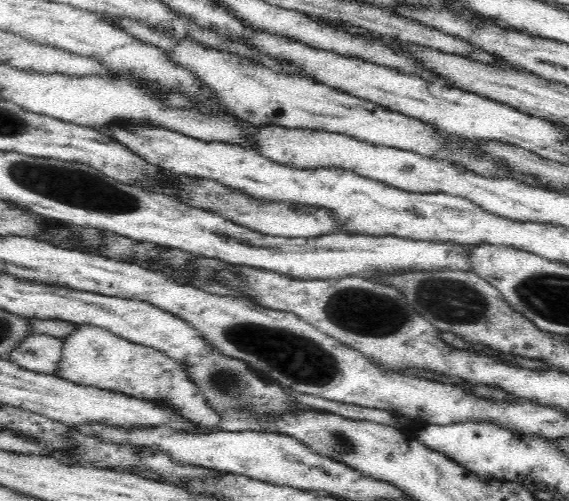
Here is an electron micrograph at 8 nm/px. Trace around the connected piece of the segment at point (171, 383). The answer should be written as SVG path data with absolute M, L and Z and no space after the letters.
M77 325L65 337L55 375L83 386L98 386L127 396L138 396L161 404L164 402L193 424L206 428L220 426L222 418L207 405L203 393L189 379L183 365L153 348L134 344L97 326Z

